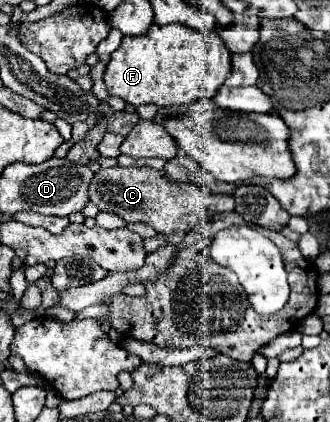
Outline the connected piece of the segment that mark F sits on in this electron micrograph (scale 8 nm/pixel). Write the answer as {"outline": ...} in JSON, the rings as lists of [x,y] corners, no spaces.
{"outline":[[[152,24],[140,36],[124,36],[118,50],[112,52],[104,72],[104,84],[110,96],[118,96],[132,106],[156,104],[192,104],[200,98],[212,98],[220,84],[224,84],[230,70],[232,54],[222,38],[214,34],[200,34],[200,30],[182,24]]]}

